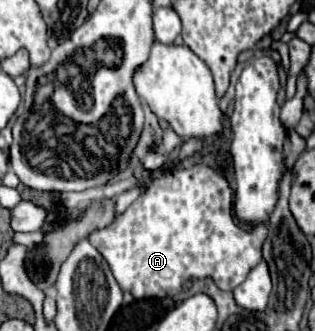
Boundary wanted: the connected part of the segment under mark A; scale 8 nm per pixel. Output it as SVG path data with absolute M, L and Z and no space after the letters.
M193 165L189 169L173 169L167 175L155 179L109 227L93 231L89 235L91 245L105 257L113 277L123 291L131 291L135 299L173 297L181 291L187 279L211 277L221 291L233 291L247 273L261 261L261 247L267 239L267 225L261 223L255 229L241 229L233 219L231 187L223 175L209 167Z

